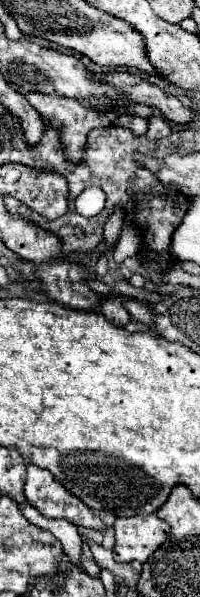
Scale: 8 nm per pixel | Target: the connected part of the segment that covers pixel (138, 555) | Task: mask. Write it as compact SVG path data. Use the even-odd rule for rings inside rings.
M155 513L151 515L135 515L135 517L119 517L113 525L115 529L115 547L113 555L117 561L139 561L145 563L151 553L165 543L169 535L169 525L159 519Z

